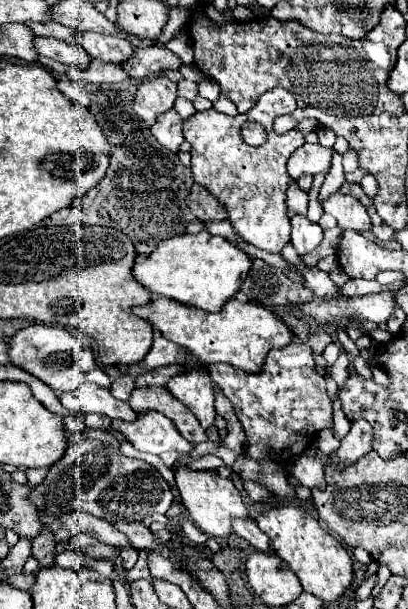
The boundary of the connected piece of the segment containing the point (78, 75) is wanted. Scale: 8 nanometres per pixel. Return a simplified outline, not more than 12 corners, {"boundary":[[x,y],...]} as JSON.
{"boundary":[[90,59],[88,69],[66,67],[72,81],[118,83],[128,77],[118,65]]}

